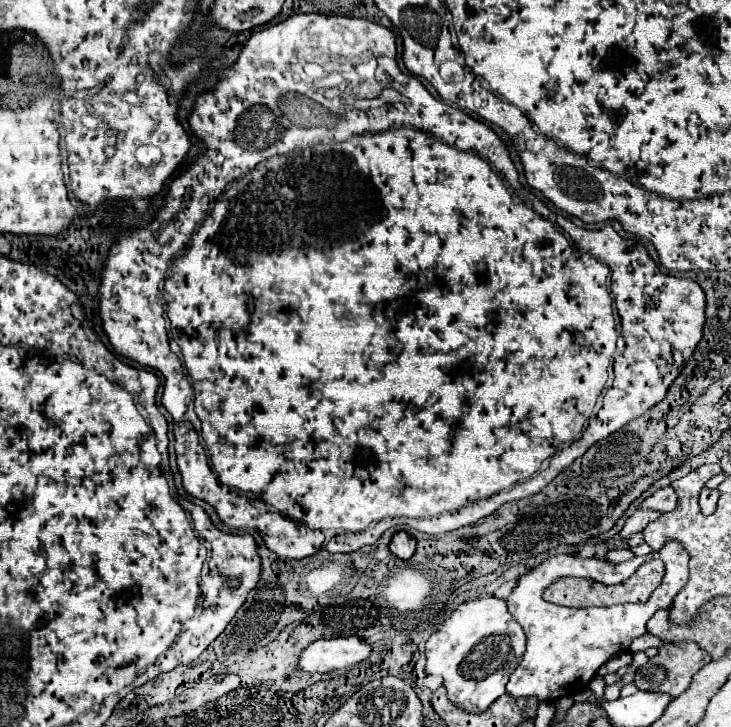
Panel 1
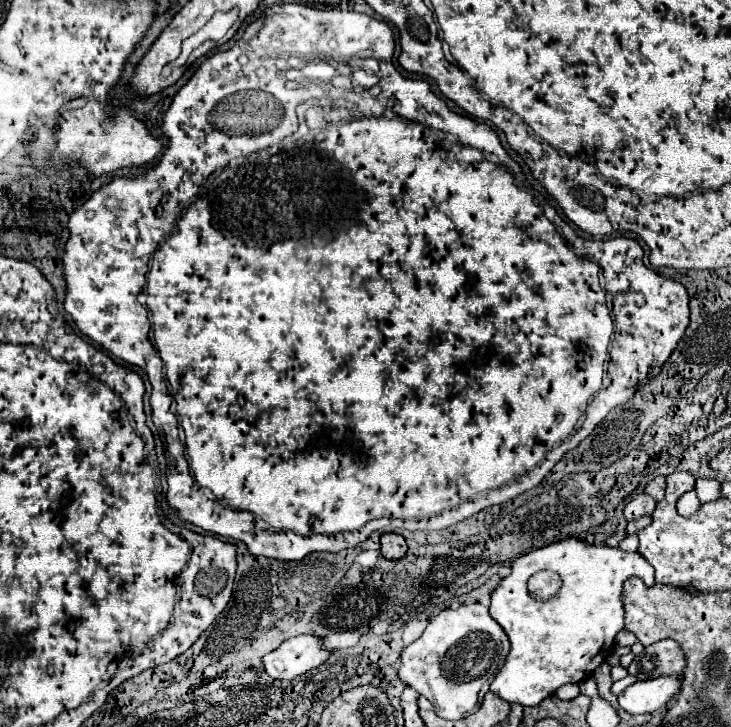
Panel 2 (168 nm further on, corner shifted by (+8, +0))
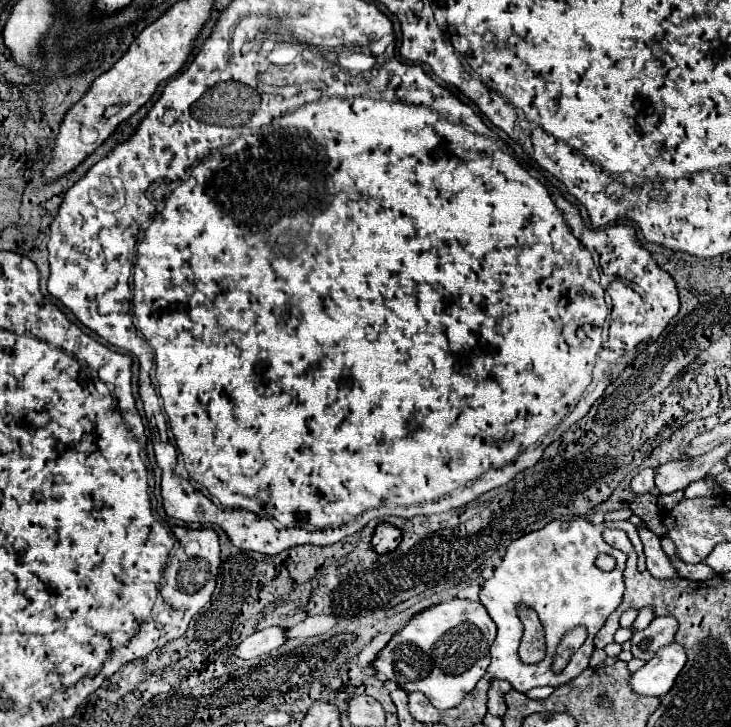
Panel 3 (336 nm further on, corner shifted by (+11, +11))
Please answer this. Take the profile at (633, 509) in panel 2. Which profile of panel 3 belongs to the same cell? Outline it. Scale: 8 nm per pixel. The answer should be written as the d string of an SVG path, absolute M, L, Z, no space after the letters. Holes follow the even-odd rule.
M655 467L643 469L637 477L633 477L631 481L631 489L633 493L641 495L641 493L649 493L655 487Z

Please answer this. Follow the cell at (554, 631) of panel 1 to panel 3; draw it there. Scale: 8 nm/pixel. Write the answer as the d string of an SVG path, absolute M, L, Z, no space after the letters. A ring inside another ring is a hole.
M583 517L571 519L567 523L551 521L545 527L523 535L521 539L513 541L507 547L503 563L495 569L493 577L487 579L479 591L479 601L483 603L489 617L497 625L497 637L491 645L491 665L487 669L489 677L507 679L517 691L525 693L533 687L545 687L545 685L561 687L573 681L581 671L589 667L589 659L595 651L595 645L593 645L595 633L603 627L607 617L617 609L617 605L623 599L623 571L625 571L627 555L603 541L605 529L623 529L629 535L637 551L637 567L639 571L645 571L643 543L637 535L637 527L631 521L611 521L611 523L599 523L599 525L593 525ZM601 551L615 557L617 561L615 571L605 573L593 565L593 559ZM519 603L525 603L527 607L535 609L543 625L543 633L547 641L547 655L541 663L535 663L535 665L521 663L517 655L517 647L523 637L523 623L519 621L519 615L517 615ZM577 625L587 627L587 633L589 633L587 641L573 655L565 671L557 675L551 671L555 649L561 637L571 627L577 627Z

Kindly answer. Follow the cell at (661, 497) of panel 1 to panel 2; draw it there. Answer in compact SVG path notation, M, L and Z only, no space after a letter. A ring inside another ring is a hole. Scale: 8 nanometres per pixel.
M656 476L652 482L648 482L648 486L644 488L644 494L652 496L656 502L660 502L660 500L664 500L664 490L666 490L666 478Z

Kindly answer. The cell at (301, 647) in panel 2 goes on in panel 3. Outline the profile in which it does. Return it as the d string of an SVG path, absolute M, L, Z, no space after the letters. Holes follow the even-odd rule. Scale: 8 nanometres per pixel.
M267 627L255 631L253 635L245 637L235 649L233 655L239 659L255 659L263 653L269 653L285 643L285 629L283 627Z

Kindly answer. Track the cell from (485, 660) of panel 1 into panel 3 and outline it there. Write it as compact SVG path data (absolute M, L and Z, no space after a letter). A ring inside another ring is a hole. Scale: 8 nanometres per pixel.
M453 599L447 603L439 603L431 609L425 609L423 613L415 615L409 625L405 625L401 631L393 635L393 639L387 643L387 647L377 655L377 659L371 663L373 673L383 681L393 681L407 693L421 691L425 697L437 707L437 709L451 709L461 703L461 699L475 689L477 681L485 675L491 657L489 649L495 637L495 625L489 619L485 607L479 601L467 601L467 599Z

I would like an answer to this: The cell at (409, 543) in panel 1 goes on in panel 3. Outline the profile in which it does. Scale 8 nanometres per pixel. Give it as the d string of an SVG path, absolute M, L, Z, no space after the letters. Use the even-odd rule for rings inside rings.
M379 523L373 535L373 549L381 555L381 553L389 553L393 549L397 549L397 545L401 543L401 531L391 525L391 523Z

